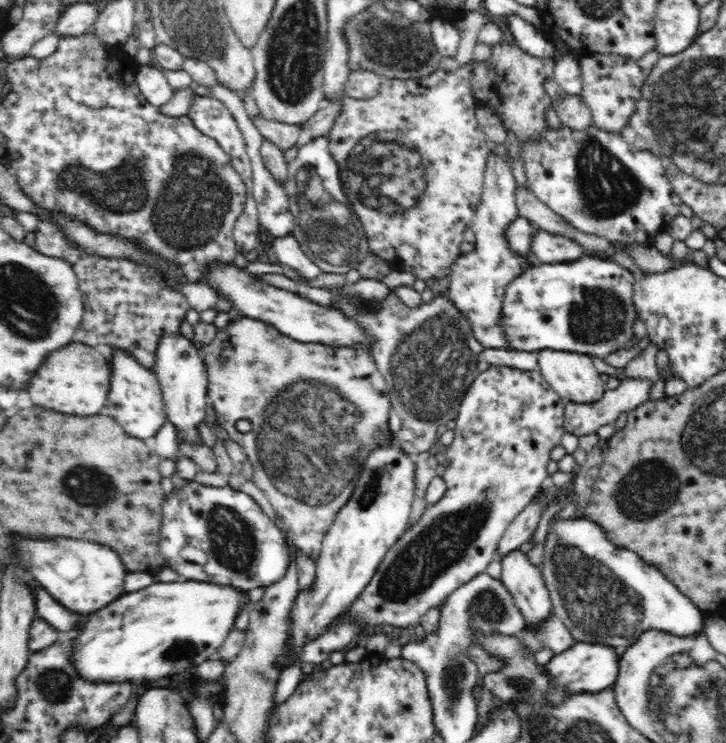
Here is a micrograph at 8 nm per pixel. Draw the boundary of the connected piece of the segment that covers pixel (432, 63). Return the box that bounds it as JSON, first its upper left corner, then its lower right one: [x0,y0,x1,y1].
[343,1,440,79]

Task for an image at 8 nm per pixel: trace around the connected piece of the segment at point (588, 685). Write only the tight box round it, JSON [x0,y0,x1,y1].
[543,642,619,706]

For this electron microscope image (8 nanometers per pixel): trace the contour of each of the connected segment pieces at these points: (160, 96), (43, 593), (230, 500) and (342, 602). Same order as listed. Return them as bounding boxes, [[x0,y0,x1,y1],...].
[[136,65,175,107],[31,582,80,632],[158,481,289,592],[290,431,416,650]]

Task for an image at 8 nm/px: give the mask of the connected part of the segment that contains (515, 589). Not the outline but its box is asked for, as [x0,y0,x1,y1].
[501,549,553,629]

